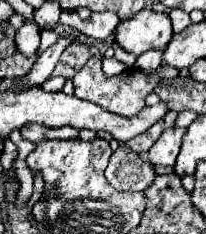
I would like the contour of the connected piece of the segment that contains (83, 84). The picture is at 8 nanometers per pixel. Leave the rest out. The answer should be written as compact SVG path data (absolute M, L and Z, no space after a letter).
M93 56L89 58L89 62L77 72L77 76L73 78L73 84L75 84L75 96L79 98L85 98L89 102L95 102L99 104L103 110L107 112L113 112L113 114L119 114L119 116L125 116L125 118L131 118L135 114L139 114L139 110L145 108L145 96L151 94L155 90L155 86L159 84L161 78L175 78L179 72L173 70L173 68L167 68L167 66L161 66L153 72L143 72L143 70L135 70L135 68L127 68L125 72L121 72L119 76L109 76L101 70L101 58Z

